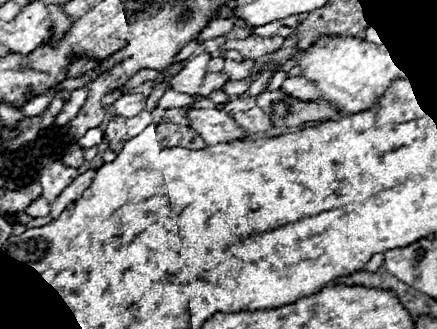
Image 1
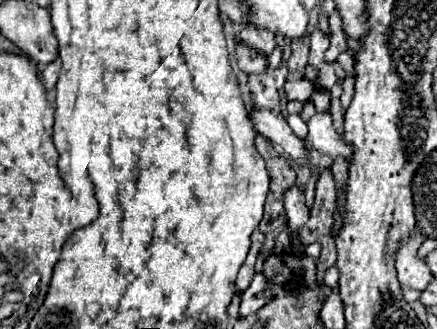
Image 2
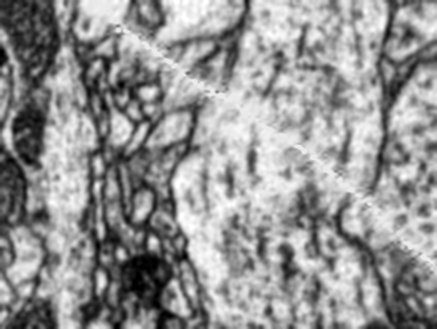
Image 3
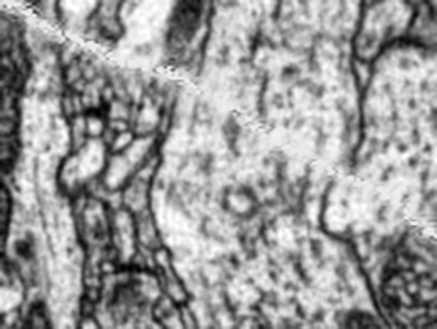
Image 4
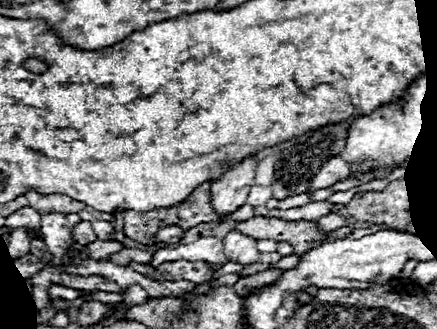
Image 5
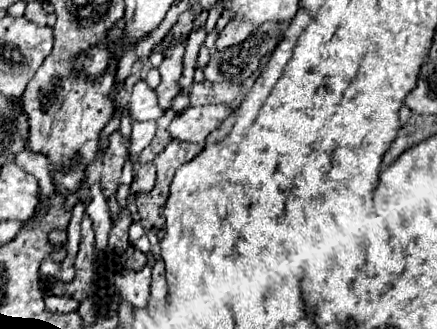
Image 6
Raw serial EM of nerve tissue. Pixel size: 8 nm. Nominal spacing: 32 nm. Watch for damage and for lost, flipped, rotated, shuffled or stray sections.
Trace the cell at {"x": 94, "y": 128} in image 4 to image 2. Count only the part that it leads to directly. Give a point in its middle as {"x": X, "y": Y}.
{"x": 321, "y": 97}

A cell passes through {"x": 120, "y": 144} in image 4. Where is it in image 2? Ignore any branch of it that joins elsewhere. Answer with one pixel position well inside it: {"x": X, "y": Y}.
{"x": 297, "y": 124}

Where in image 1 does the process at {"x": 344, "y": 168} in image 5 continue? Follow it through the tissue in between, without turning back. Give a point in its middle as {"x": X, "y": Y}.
{"x": 297, "y": 87}

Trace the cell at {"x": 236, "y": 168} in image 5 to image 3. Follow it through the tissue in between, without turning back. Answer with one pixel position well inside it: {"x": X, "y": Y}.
{"x": 174, "y": 127}

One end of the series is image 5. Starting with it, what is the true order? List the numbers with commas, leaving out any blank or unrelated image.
5, 6, 1, 3, 2, 4

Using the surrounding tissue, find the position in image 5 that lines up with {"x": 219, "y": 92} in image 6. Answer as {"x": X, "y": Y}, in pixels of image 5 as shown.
{"x": 263, "y": 179}

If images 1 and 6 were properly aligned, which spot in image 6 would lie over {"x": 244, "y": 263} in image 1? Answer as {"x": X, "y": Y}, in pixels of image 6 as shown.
{"x": 308, "y": 207}

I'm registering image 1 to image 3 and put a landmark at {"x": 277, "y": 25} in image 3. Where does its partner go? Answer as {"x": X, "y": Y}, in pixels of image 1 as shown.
{"x": 357, "y": 147}

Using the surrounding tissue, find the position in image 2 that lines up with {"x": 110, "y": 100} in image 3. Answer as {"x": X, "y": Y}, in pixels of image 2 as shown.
{"x": 331, "y": 98}

